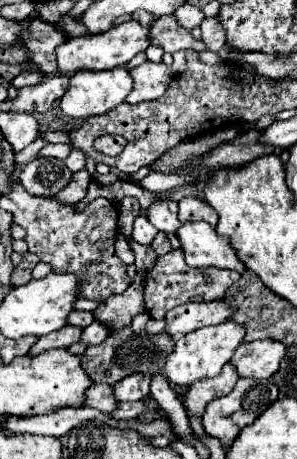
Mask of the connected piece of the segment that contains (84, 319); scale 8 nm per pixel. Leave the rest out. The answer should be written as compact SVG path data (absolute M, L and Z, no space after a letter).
M74 310L74 312L68 316L68 322L74 324L74 326L80 326L80 328L86 328L88 324L94 322L94 314L92 314L92 312L78 312L78 310Z

